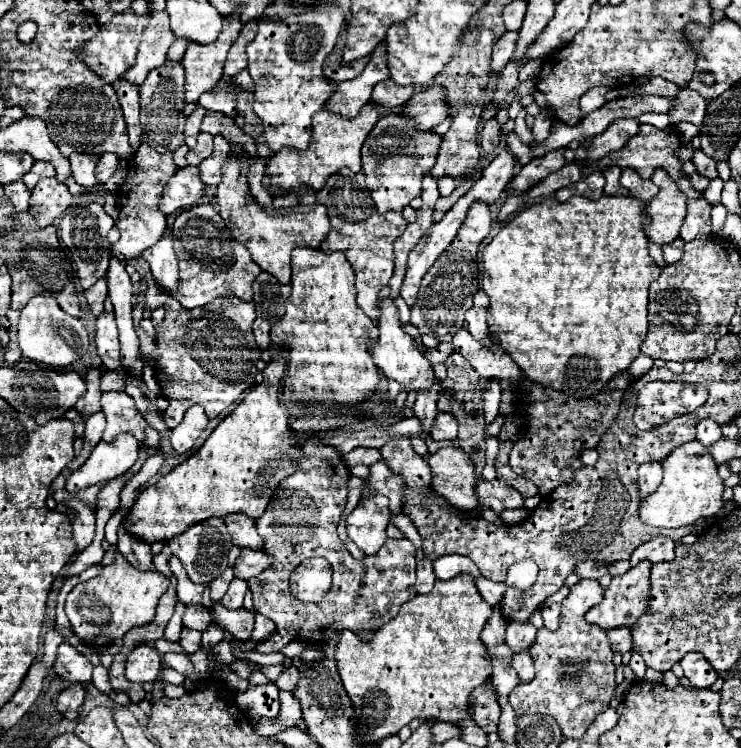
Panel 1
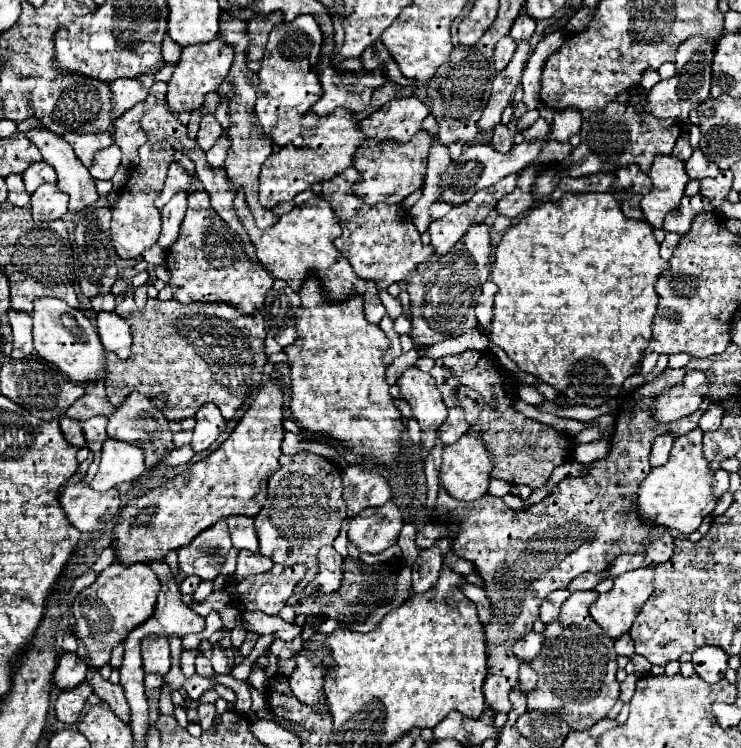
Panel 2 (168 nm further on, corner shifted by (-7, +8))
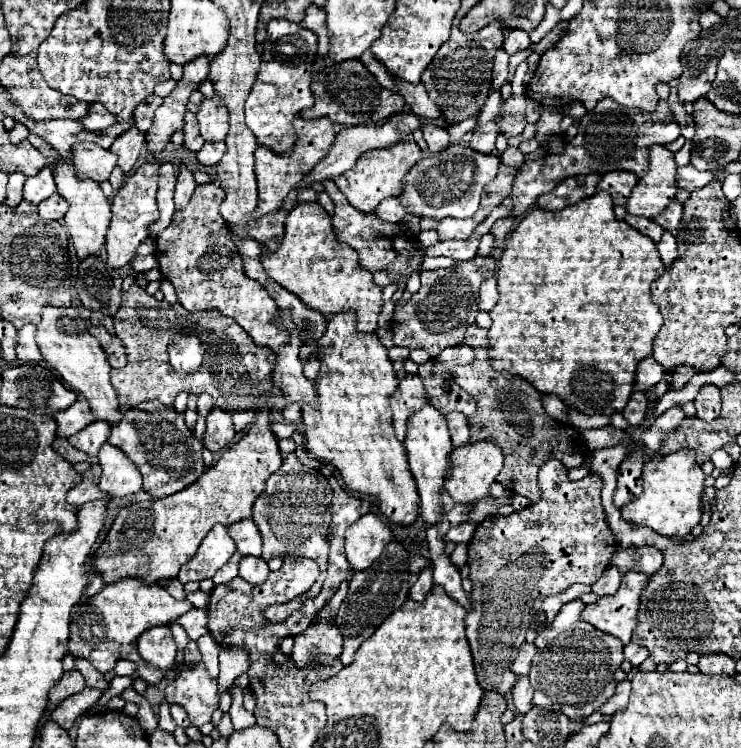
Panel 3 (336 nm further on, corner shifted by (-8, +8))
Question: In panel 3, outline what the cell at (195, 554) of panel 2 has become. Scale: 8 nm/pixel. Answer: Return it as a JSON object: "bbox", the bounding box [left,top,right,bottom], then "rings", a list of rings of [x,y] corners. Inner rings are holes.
{"bbox":[178,524,236,584],"rings":[[[216,524],[208,536],[202,540],[198,552],[194,554],[194,558],[184,564],[178,572],[178,580],[182,584],[192,582],[192,580],[204,580],[204,578],[212,578],[216,574],[218,568],[222,568],[230,556],[236,552],[232,538],[228,536],[226,526]]]}

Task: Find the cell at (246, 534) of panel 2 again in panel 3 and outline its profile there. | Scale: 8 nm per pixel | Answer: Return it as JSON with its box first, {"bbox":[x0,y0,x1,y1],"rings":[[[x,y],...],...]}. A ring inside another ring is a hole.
{"bbox":[228,520,262,556],"rings":[[[240,520],[232,526],[228,526],[228,534],[236,542],[236,550],[242,556],[260,556],[262,540],[260,540],[260,532],[252,520]]]}

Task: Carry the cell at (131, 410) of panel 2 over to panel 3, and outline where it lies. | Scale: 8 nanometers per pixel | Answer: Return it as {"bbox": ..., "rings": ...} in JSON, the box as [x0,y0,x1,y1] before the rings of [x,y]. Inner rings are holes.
{"bbox":[108,402,204,498],"rings":[[[144,402],[136,406],[138,410],[138,418],[132,416],[130,412],[124,414],[124,418],[116,424],[112,424],[112,434],[108,438],[108,442],[112,446],[118,446],[120,450],[124,450],[126,456],[132,458],[132,462],[140,468],[142,476],[144,476],[144,490],[152,494],[152,498],[164,498],[170,496],[186,486],[190,486],[192,482],[198,480],[198,476],[204,472],[204,462],[202,462],[202,440],[192,438],[190,430],[186,430],[186,426],[178,424],[176,416],[170,416],[174,412],[164,412],[164,410],[172,410],[170,406],[164,406],[160,402]]]}

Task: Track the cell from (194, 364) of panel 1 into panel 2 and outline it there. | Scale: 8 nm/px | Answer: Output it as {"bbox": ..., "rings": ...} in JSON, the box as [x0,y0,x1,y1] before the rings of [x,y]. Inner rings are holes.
{"bbox":[105,290,267,422],"rings":[[[133,290],[115,296],[117,314],[127,320],[133,334],[131,358],[129,360],[107,360],[111,376],[105,382],[107,398],[117,408],[133,390],[155,398],[157,394],[165,394],[165,418],[169,422],[179,422],[187,416],[193,416],[203,404],[213,402],[225,418],[235,418],[235,410],[243,406],[243,402],[259,388],[263,380],[263,366],[267,364],[265,356],[265,326],[263,316],[241,316],[237,308],[229,304],[179,304],[177,300],[161,302],[157,298],[147,298],[143,308],[137,308],[133,302]]]}

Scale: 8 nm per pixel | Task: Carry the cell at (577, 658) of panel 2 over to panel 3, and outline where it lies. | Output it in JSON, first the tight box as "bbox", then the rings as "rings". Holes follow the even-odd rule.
{"bbox":[530,600,622,726],"rings":[[[582,600],[566,602],[556,614],[554,622],[538,632],[536,646],[538,656],[532,660],[530,684],[534,688],[534,706],[544,706],[564,712],[572,722],[584,726],[586,718],[600,710],[616,692],[614,672],[620,668],[622,642],[612,636],[596,630],[592,624],[580,618],[580,612],[586,608]]]}

